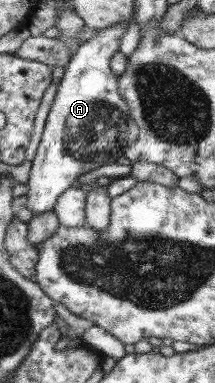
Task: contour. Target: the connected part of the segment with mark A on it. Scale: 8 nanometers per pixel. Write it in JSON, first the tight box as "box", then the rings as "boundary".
{"box":[24,22,139,216],"boundary":[[[121,22],[99,30],[90,40],[76,47],[64,67],[64,76],[58,82],[25,183],[27,199],[24,206],[32,216],[52,211],[59,196],[72,186],[78,176],[98,166],[116,163],[139,135],[128,114],[128,105],[124,104],[119,92],[117,77],[112,76],[110,67],[111,56],[119,50],[119,36],[126,27],[127,22]]]}

